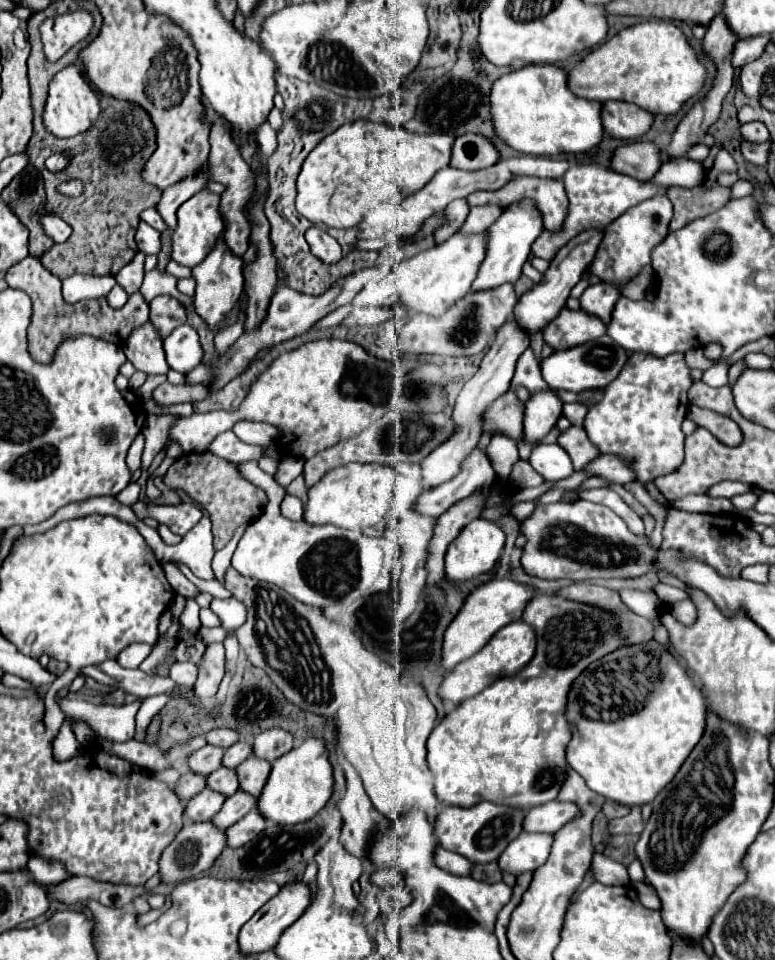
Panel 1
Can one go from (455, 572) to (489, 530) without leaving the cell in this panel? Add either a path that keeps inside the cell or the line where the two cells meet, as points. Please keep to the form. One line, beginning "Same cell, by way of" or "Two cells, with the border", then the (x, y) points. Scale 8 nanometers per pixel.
Same cell, by way of (477, 557)

